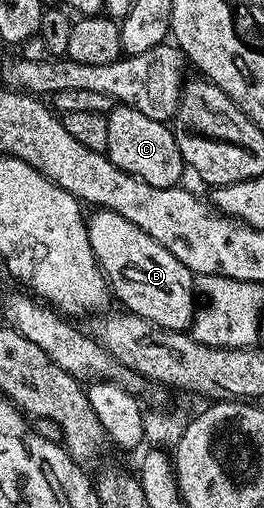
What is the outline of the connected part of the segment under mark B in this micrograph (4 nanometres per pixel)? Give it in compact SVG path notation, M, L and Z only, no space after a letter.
M94 209L89 212L86 228L92 253L115 300L123 303L125 310L139 315L164 329L189 332L194 325L196 310L196 276L188 270L164 245L152 241L144 229L124 221L120 213Z

